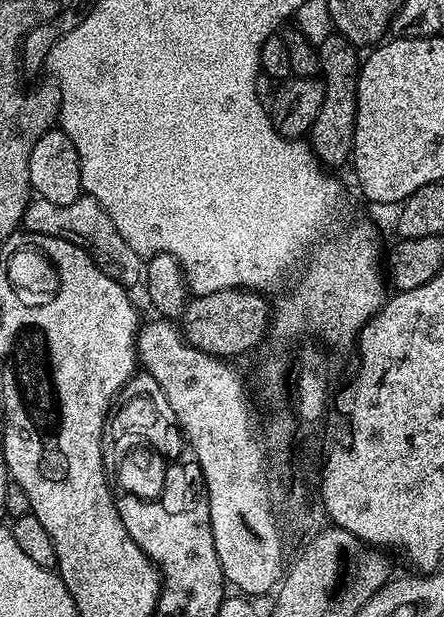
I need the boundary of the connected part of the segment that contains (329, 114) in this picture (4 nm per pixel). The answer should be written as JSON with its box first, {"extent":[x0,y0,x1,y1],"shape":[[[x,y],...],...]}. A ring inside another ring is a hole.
{"extent":[309,33,361,169],"shape":[[[332,33],[318,45],[320,57],[319,75],[325,89],[325,101],[321,101],[321,113],[313,121],[309,132],[311,152],[324,168],[336,169],[352,158],[355,149],[355,118],[357,117],[357,81],[361,66],[361,55],[355,44],[345,36]]]}

